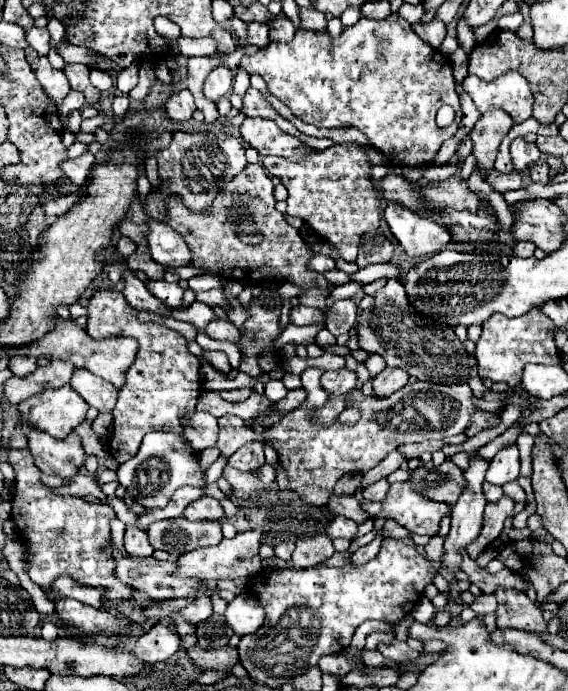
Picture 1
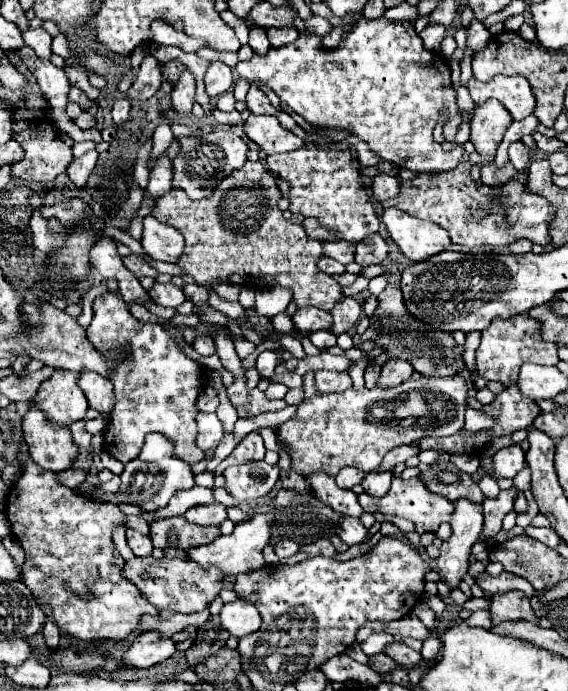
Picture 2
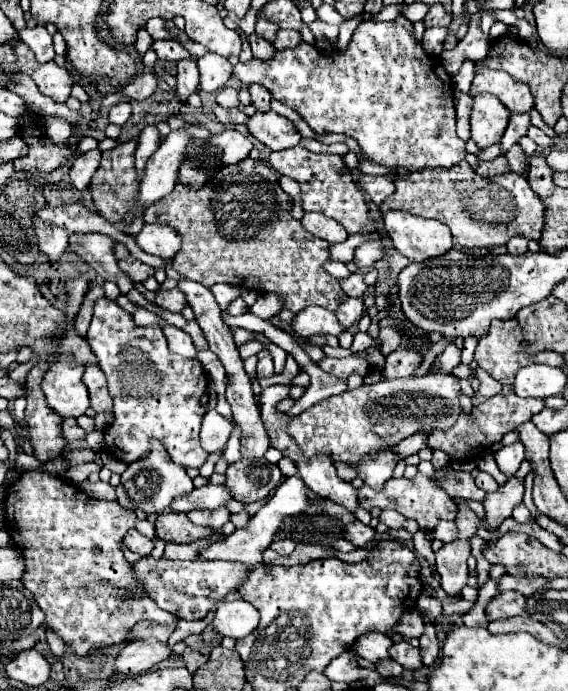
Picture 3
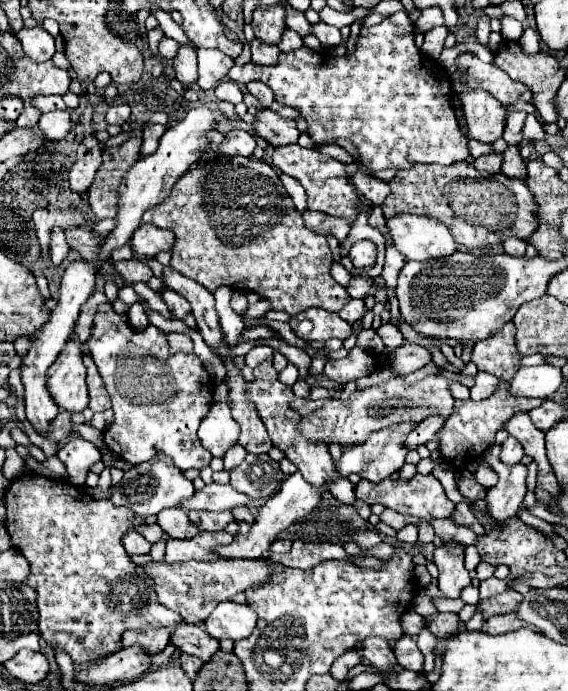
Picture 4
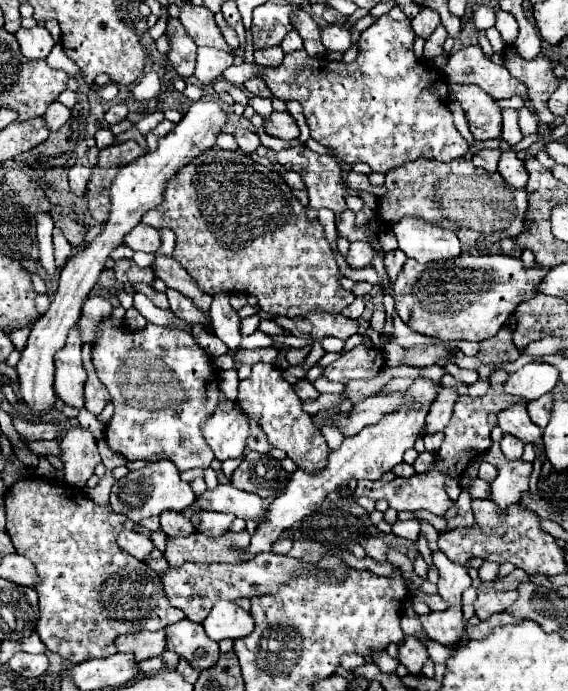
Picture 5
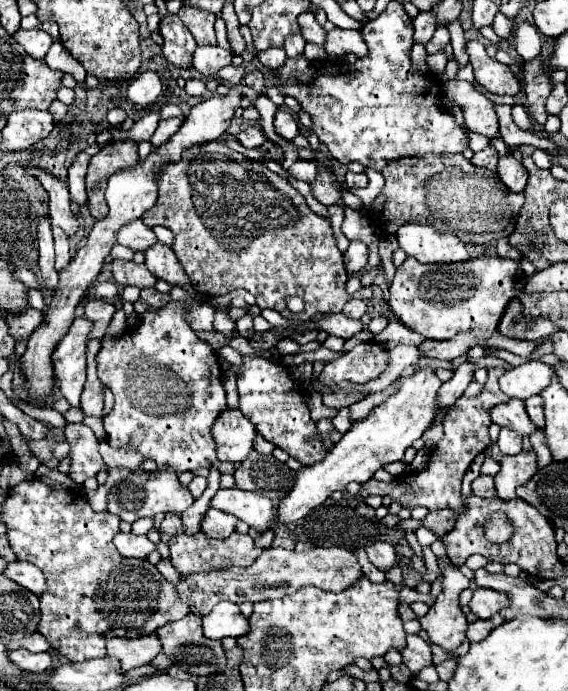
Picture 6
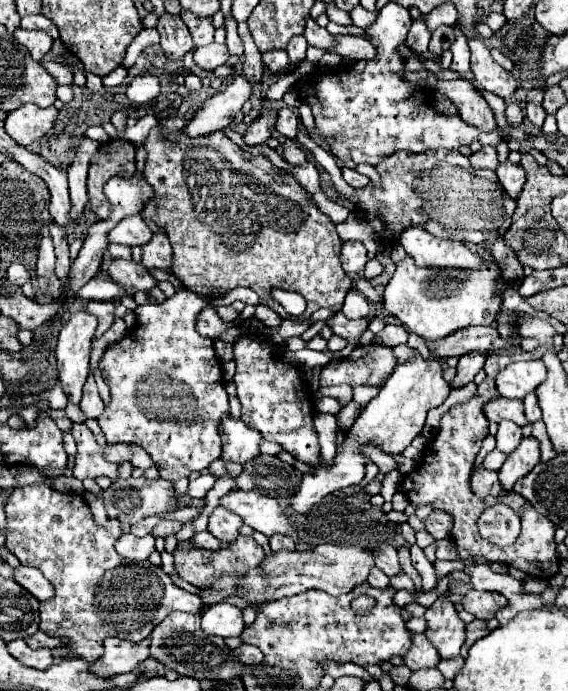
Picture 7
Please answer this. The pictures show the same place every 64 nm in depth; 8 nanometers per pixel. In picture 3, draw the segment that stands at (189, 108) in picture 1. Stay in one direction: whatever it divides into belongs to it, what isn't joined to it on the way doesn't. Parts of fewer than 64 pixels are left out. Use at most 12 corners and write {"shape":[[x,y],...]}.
{"shape":[[192,58],[178,60],[178,100],[198,88],[198,66]]}

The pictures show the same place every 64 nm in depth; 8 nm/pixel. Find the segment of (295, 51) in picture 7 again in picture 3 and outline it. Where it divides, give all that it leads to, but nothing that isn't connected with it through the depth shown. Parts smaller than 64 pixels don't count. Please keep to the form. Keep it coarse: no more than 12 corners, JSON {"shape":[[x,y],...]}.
{"shape":[[280,30],[274,46],[278,50],[296,48],[302,42],[298,30]]}

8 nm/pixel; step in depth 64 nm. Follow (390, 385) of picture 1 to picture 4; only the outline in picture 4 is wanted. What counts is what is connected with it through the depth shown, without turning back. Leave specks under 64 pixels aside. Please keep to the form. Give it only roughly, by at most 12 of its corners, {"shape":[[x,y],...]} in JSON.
{"shape":[[404,344],[390,366],[406,376],[432,362],[428,348]]}

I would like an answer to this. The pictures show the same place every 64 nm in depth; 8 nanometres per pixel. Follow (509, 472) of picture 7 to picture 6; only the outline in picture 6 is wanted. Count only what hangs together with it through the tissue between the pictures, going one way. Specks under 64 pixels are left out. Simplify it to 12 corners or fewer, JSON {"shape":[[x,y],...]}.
{"shape":[[495,443],[486,456],[502,464],[494,476],[498,498],[516,498],[538,468],[534,448],[516,456]]}

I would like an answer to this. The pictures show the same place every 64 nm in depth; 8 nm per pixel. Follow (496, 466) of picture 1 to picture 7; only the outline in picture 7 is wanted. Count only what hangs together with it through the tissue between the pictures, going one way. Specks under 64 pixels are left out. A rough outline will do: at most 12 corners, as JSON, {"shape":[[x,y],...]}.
{"shape":[[510,420],[498,424],[496,448],[510,454],[522,440],[522,428]]}

